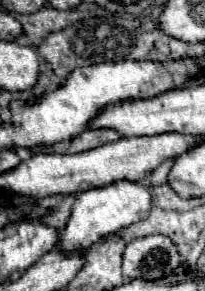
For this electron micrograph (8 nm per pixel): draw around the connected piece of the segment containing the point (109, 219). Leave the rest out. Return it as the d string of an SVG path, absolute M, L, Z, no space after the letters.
M120 181L102 189L90 189L84 191L80 197L76 197L72 205L72 213L64 229L58 233L58 247L62 253L74 253L80 249L88 249L92 243L100 241L102 237L108 237L112 233L118 233L120 229L146 219L148 211L152 207L152 197L146 185L142 183L130 183L130 181Z

